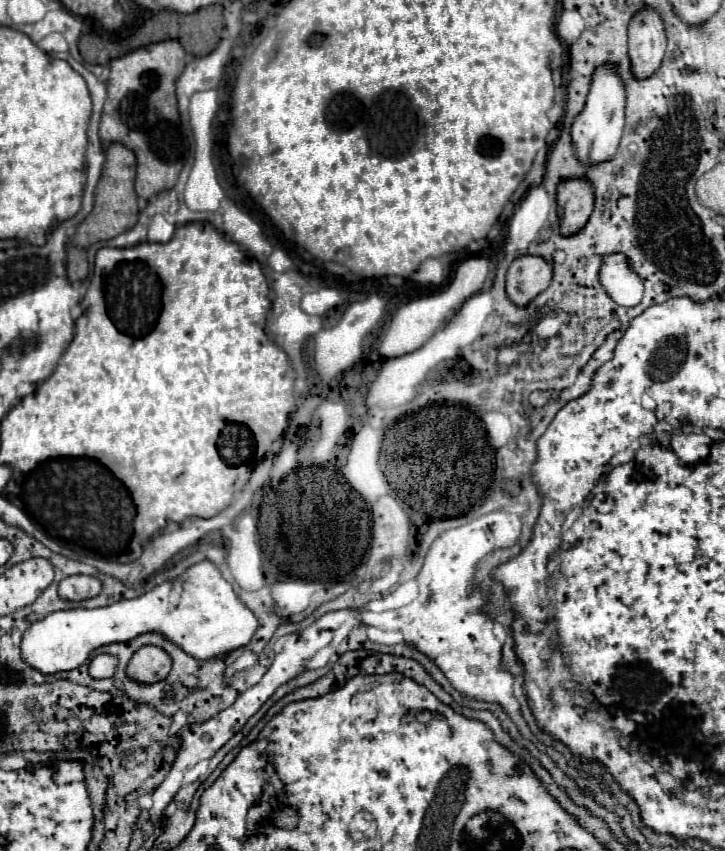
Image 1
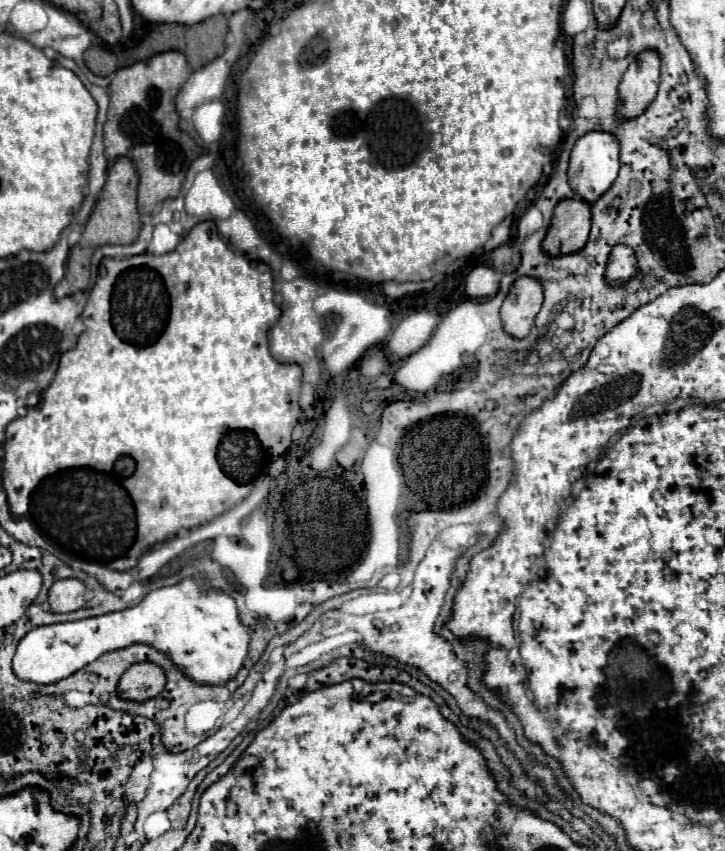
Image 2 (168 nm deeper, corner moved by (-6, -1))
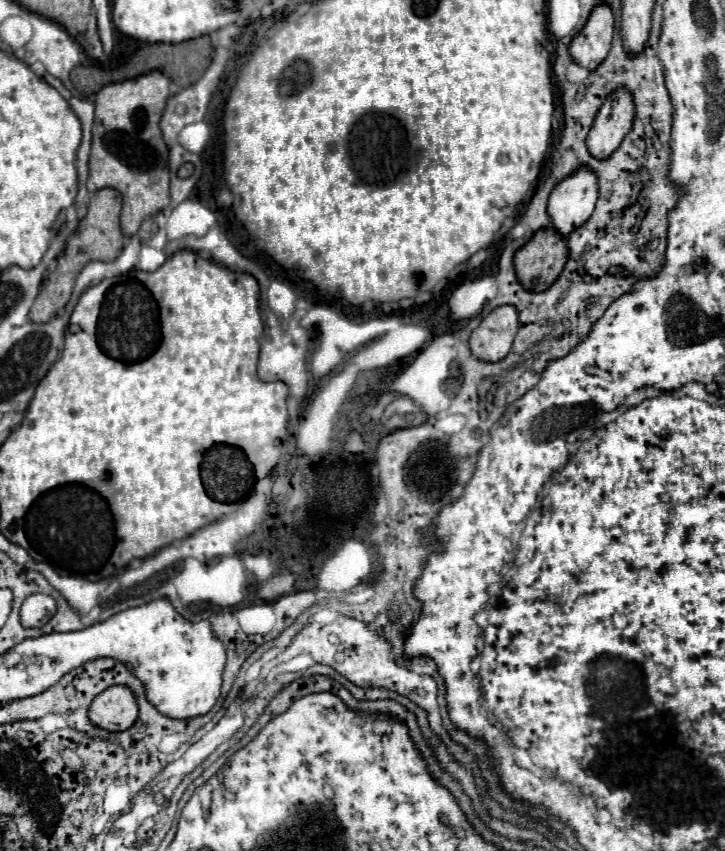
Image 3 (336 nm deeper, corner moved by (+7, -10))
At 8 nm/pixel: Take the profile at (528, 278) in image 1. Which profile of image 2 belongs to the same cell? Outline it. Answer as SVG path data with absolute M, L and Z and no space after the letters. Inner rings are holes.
M519 278L501 306L503 330L513 338L525 338L541 310L543 294L535 278Z

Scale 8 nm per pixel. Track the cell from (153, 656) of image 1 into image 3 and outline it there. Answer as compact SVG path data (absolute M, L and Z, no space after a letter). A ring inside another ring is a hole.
M112 685L108 691L102 691L90 705L88 711L92 723L104 727L108 731L124 731L130 729L136 721L138 707L136 697L130 687Z

